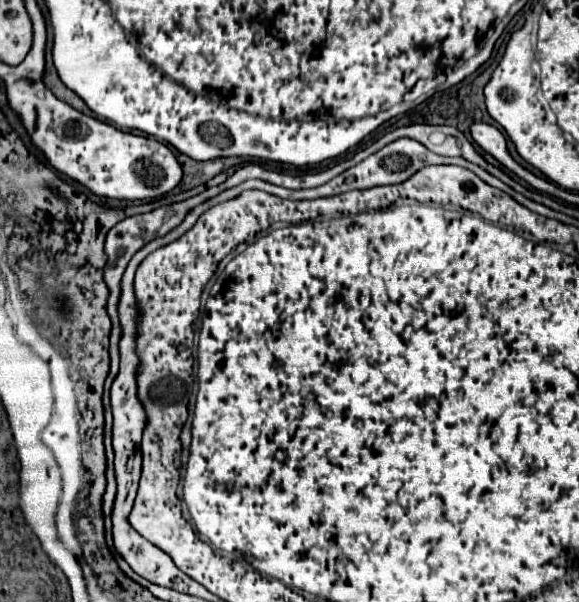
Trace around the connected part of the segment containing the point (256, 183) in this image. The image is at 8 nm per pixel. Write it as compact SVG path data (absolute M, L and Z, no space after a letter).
M398 139L386 147L382 147L380 151L376 151L374 155L370 155L368 159L364 159L362 163L350 167L348 171L340 173L336 179L328 181L326 185L320 185L316 189L300 189L300 191L290 191L290 189L284 189L284 187L276 187L276 185L270 185L266 181L260 181L260 179L250 179L246 183L242 183L240 187L232 187L220 195L216 195L214 199L206 201L208 207L214 207L218 203L224 203L224 201L230 201L234 197L238 197L242 191L248 191L248 189L262 189L262 191L268 191L276 197L286 197L286 199L318 199L318 197L332 197L332 195L340 195L340 193L346 193L346 191L352 191L352 189L370 189L370 187L378 187L378 185L396 185L396 183L404 183L406 179L410 179L416 171L420 171L422 167L428 167L428 165L460 165L464 169L470 169L472 173L476 173L484 183L508 193L510 197L516 195L516 191L512 191L508 185L504 185L502 181L498 181L496 177L490 177L486 175L486 171L482 167L476 167L474 163L468 163L466 159L460 159L460 157L442 157L442 155L436 155L432 151L428 151L422 143L414 141L414 139Z

